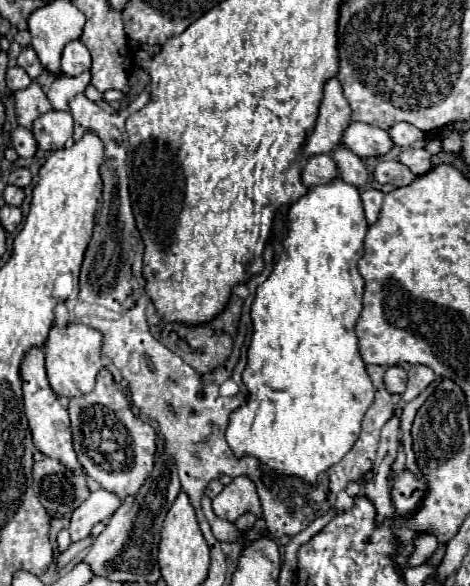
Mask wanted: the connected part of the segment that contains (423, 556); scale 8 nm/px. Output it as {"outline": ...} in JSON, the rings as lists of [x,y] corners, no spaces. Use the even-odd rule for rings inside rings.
{"outline":[[[419,532],[415,536],[415,550],[409,558],[409,566],[419,566],[419,564],[425,564],[427,558],[437,550],[439,546],[439,540],[435,534],[429,534],[429,532]]]}

